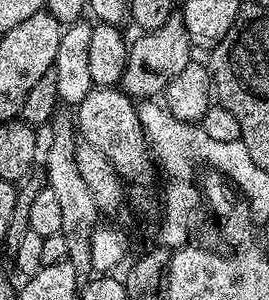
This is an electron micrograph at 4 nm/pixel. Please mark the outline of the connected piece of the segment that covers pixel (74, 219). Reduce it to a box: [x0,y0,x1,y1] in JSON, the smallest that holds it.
[45,112,101,275]

